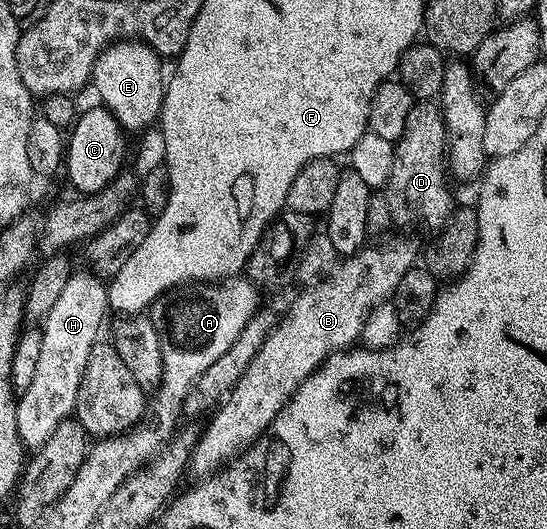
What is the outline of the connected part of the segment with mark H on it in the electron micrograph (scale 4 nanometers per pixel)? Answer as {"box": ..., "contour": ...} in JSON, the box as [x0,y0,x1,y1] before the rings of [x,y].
{"box":[17,281,108,451],"contour":[[[71,281],[60,293],[52,313],[40,328],[40,361],[36,363],[32,385],[19,396],[17,407],[17,432],[23,446],[33,451],[43,447],[54,434],[61,430],[68,417],[74,415],[76,397],[84,369],[95,352],[94,342],[98,330],[108,316],[108,291],[98,283]]]}

